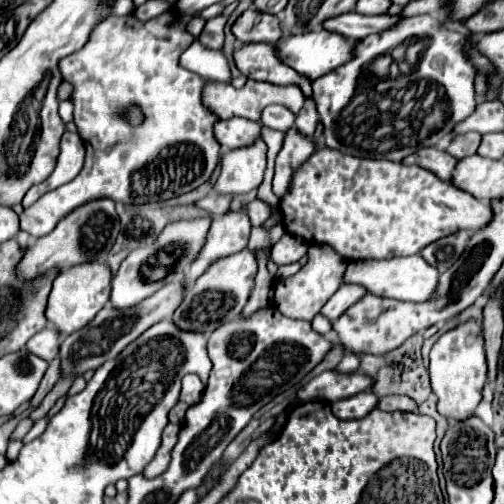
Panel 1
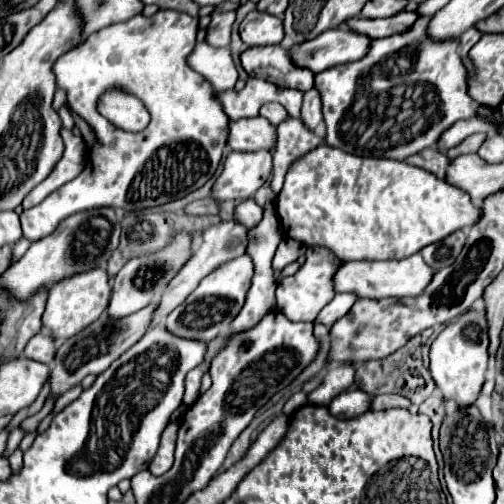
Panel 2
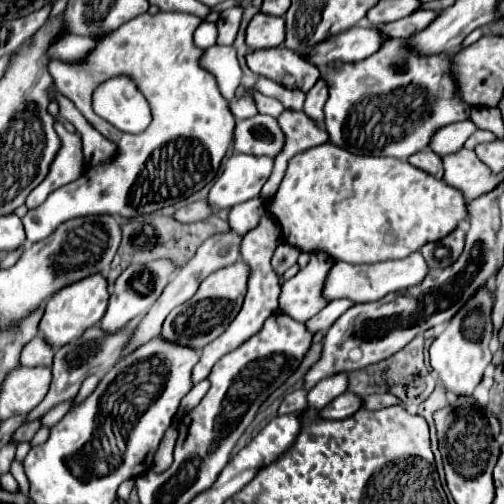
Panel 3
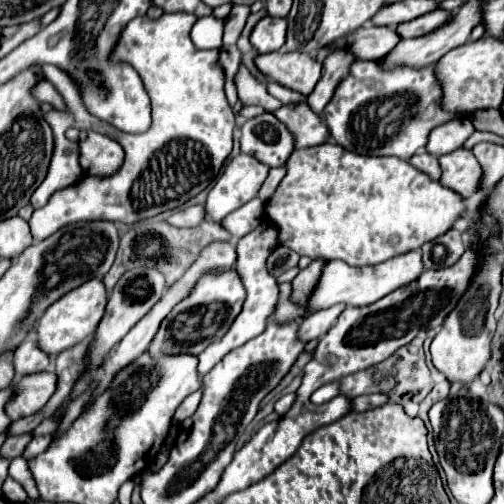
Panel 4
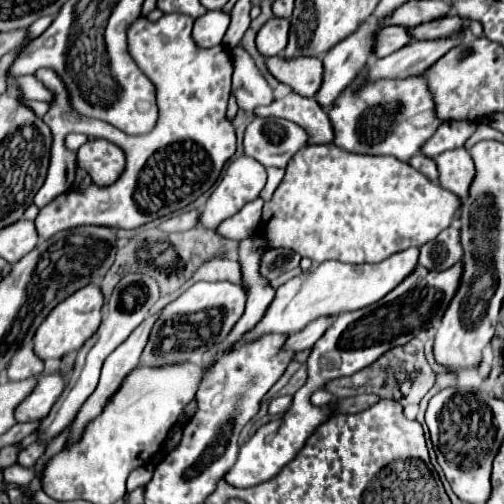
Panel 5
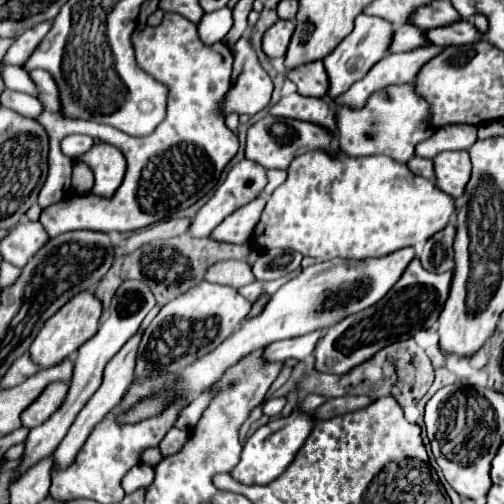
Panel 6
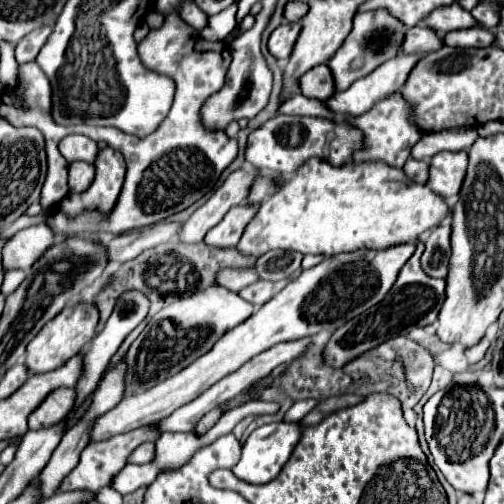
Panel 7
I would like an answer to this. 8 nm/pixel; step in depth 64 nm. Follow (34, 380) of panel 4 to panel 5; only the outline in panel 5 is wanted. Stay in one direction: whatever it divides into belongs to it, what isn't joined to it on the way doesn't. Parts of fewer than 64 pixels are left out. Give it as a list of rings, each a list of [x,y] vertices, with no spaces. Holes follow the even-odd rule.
[[[60,374],[54,376],[42,376],[38,380],[38,386],[34,392],[16,408],[16,420],[18,422],[40,422],[48,416],[50,408],[56,404],[56,400],[62,396],[66,388],[66,382]]]

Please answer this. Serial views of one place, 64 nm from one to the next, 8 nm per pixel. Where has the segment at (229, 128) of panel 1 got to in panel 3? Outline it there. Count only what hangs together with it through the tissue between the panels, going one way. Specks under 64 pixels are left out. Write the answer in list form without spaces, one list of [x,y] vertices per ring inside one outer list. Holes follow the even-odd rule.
[[[256,114],[254,118],[242,120],[234,130],[234,150],[242,154],[276,158],[284,148],[284,132],[278,120],[272,116]]]

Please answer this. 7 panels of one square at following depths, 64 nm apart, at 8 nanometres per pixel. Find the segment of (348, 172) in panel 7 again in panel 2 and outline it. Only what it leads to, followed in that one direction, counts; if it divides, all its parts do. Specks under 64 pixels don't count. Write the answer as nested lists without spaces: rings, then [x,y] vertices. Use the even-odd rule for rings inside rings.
[[[322,144],[292,162],[284,188],[276,196],[276,212],[288,238],[302,242],[304,246],[324,246],[342,262],[408,258],[424,246],[438,242],[464,226],[472,226],[480,216],[480,210],[472,206],[470,196],[464,190],[438,180],[426,170],[388,158],[360,158],[328,144]]]

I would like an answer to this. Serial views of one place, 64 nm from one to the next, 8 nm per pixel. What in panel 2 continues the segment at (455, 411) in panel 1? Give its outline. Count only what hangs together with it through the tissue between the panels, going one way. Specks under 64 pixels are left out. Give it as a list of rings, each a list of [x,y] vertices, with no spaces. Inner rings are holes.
[[[470,308],[458,316],[454,324],[448,324],[430,346],[430,374],[436,380],[444,398],[454,398],[460,408],[472,404],[484,384],[484,372],[488,366],[488,324],[486,310]]]

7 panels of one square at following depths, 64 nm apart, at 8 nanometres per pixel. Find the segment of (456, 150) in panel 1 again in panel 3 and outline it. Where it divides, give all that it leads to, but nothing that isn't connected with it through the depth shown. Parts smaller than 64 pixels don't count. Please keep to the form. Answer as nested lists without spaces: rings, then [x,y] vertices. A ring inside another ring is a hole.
[[[476,130],[468,140],[466,140],[466,144],[464,144],[464,148],[470,148],[470,150],[474,150],[478,144],[482,144],[482,142],[492,142],[492,140],[498,140],[492,132],[486,132],[486,130]]]

